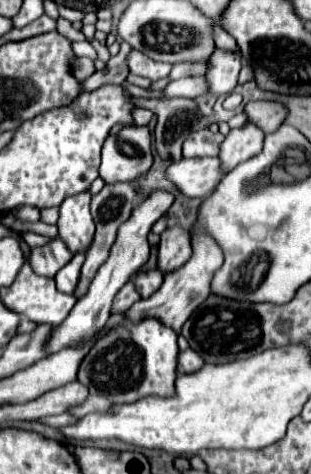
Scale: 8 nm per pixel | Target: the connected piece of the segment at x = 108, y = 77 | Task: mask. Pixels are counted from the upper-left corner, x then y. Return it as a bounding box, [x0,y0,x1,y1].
[81,43,131,93]

